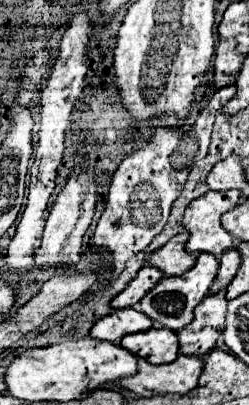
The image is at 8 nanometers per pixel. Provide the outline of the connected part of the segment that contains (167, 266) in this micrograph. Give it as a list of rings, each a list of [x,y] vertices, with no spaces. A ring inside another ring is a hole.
[[[181,232],[179,236],[171,238],[161,250],[153,252],[147,262],[155,268],[159,268],[165,276],[181,276],[189,268],[193,268],[195,258],[185,250],[189,234]]]

